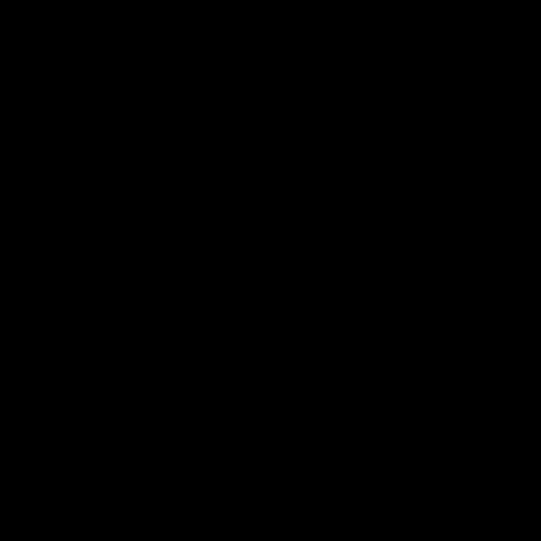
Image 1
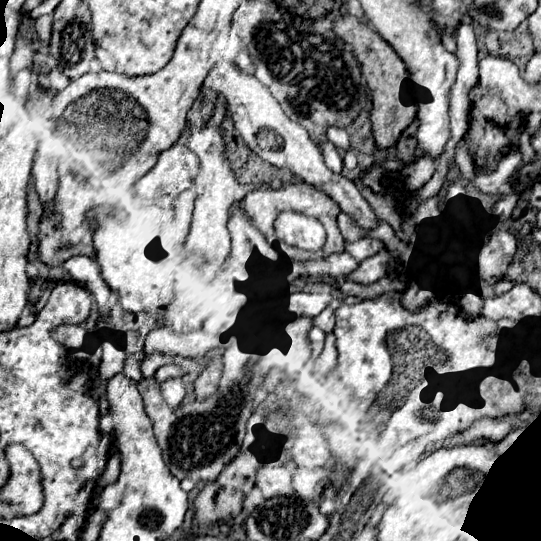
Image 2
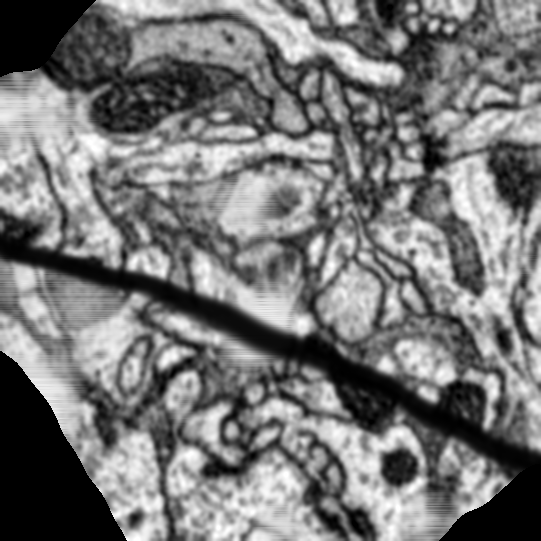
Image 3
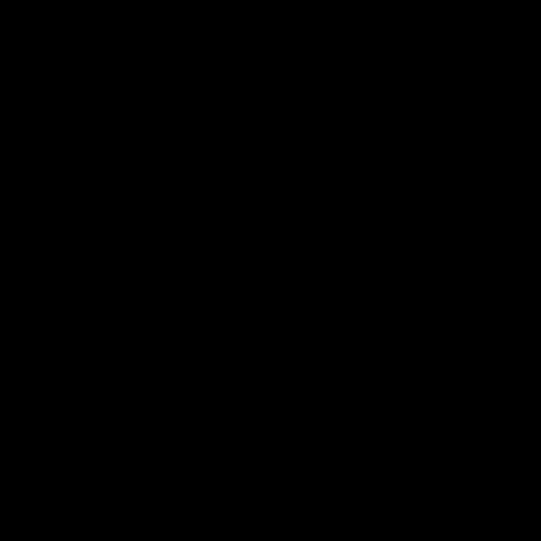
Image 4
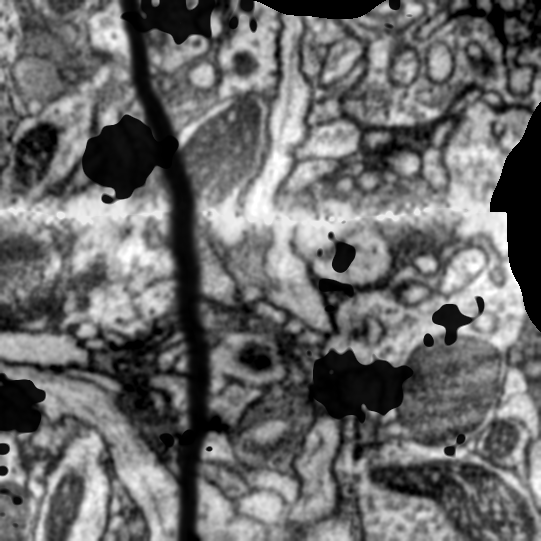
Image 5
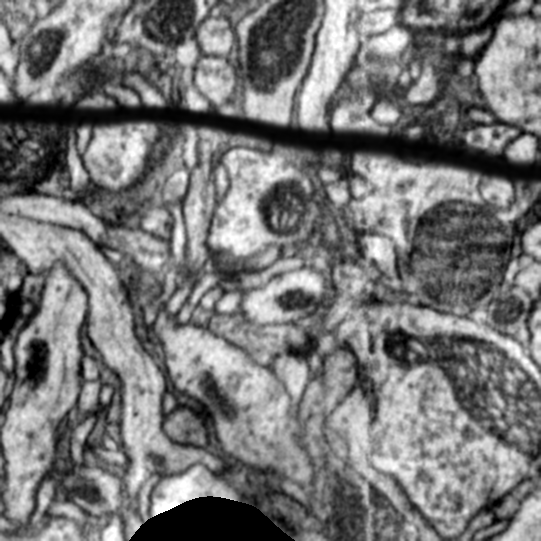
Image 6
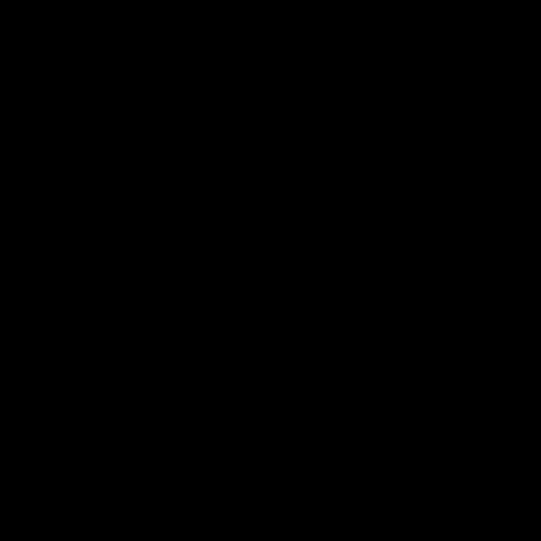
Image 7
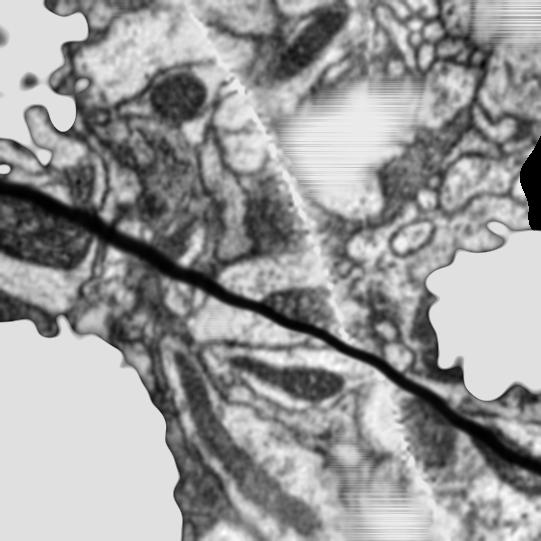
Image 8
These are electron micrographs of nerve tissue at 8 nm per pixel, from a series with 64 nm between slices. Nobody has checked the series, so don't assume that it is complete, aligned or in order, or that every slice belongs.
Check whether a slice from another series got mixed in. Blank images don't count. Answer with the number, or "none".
none

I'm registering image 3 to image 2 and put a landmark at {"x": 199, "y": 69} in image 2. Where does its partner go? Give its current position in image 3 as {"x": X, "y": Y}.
{"x": 88, "y": 189}

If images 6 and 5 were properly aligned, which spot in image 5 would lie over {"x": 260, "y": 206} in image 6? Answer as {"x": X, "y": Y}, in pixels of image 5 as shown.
{"x": 228, "y": 355}

